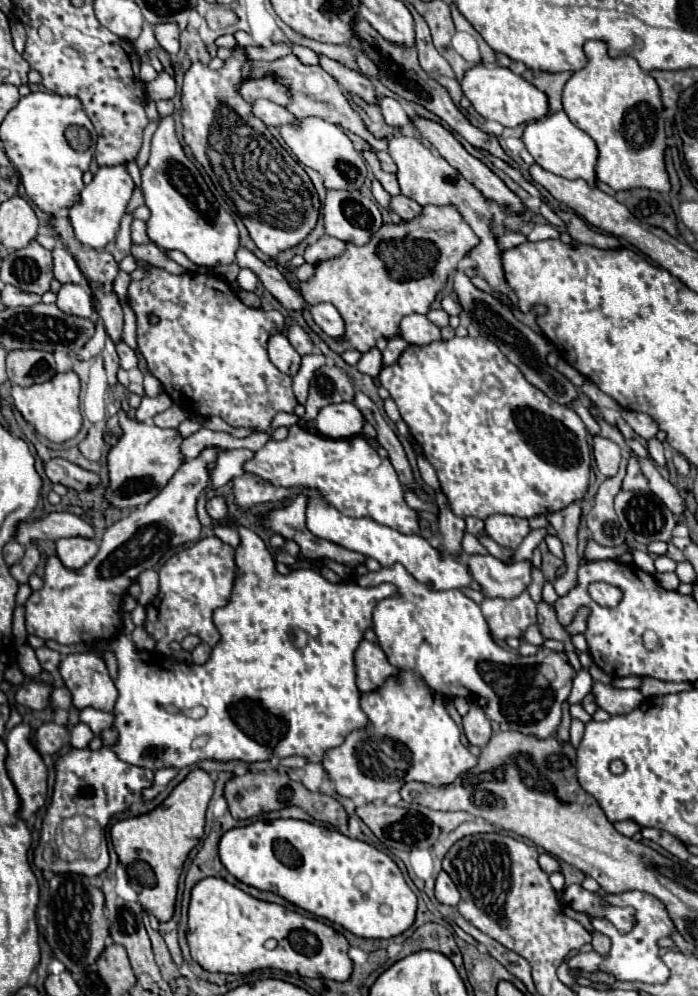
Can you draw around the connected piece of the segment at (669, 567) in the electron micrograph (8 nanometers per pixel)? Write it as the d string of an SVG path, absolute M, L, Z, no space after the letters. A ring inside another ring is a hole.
M666 555L654 557L654 565L656 565L656 573L670 573L676 567L676 563L672 559L668 559Z

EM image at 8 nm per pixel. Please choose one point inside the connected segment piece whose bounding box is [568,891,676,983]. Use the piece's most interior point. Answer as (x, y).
(635, 956)

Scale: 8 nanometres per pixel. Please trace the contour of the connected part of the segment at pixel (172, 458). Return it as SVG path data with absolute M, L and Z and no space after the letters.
M120 413L120 427L124 435L108 453L108 473L110 487L106 493L108 503L114 507L138 507L146 505L180 469L184 453L180 449L184 437L180 437L178 429L162 429L154 423L136 423Z

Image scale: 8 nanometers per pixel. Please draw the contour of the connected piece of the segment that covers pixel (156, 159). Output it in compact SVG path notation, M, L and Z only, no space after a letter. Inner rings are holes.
M170 115L162 117L158 123L158 129L152 137L152 153L148 159L148 165L142 169L142 191L146 205L150 209L148 219L148 237L160 247L160 249L178 249L182 251L194 265L202 267L218 267L218 265L230 265L236 261L236 251L240 249L240 233L234 223L234 219L218 205L214 195L210 193L206 181L202 179L200 171L194 167L194 163L184 155L180 141L174 133L174 119Z

